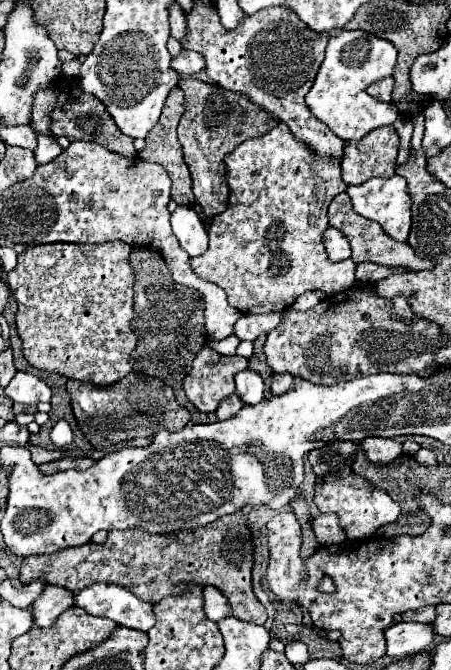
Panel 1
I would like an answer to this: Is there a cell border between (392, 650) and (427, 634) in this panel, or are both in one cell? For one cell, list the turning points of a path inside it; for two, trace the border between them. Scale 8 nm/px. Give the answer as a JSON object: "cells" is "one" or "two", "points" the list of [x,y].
{"cells":"one","points":[[409,644]]}

